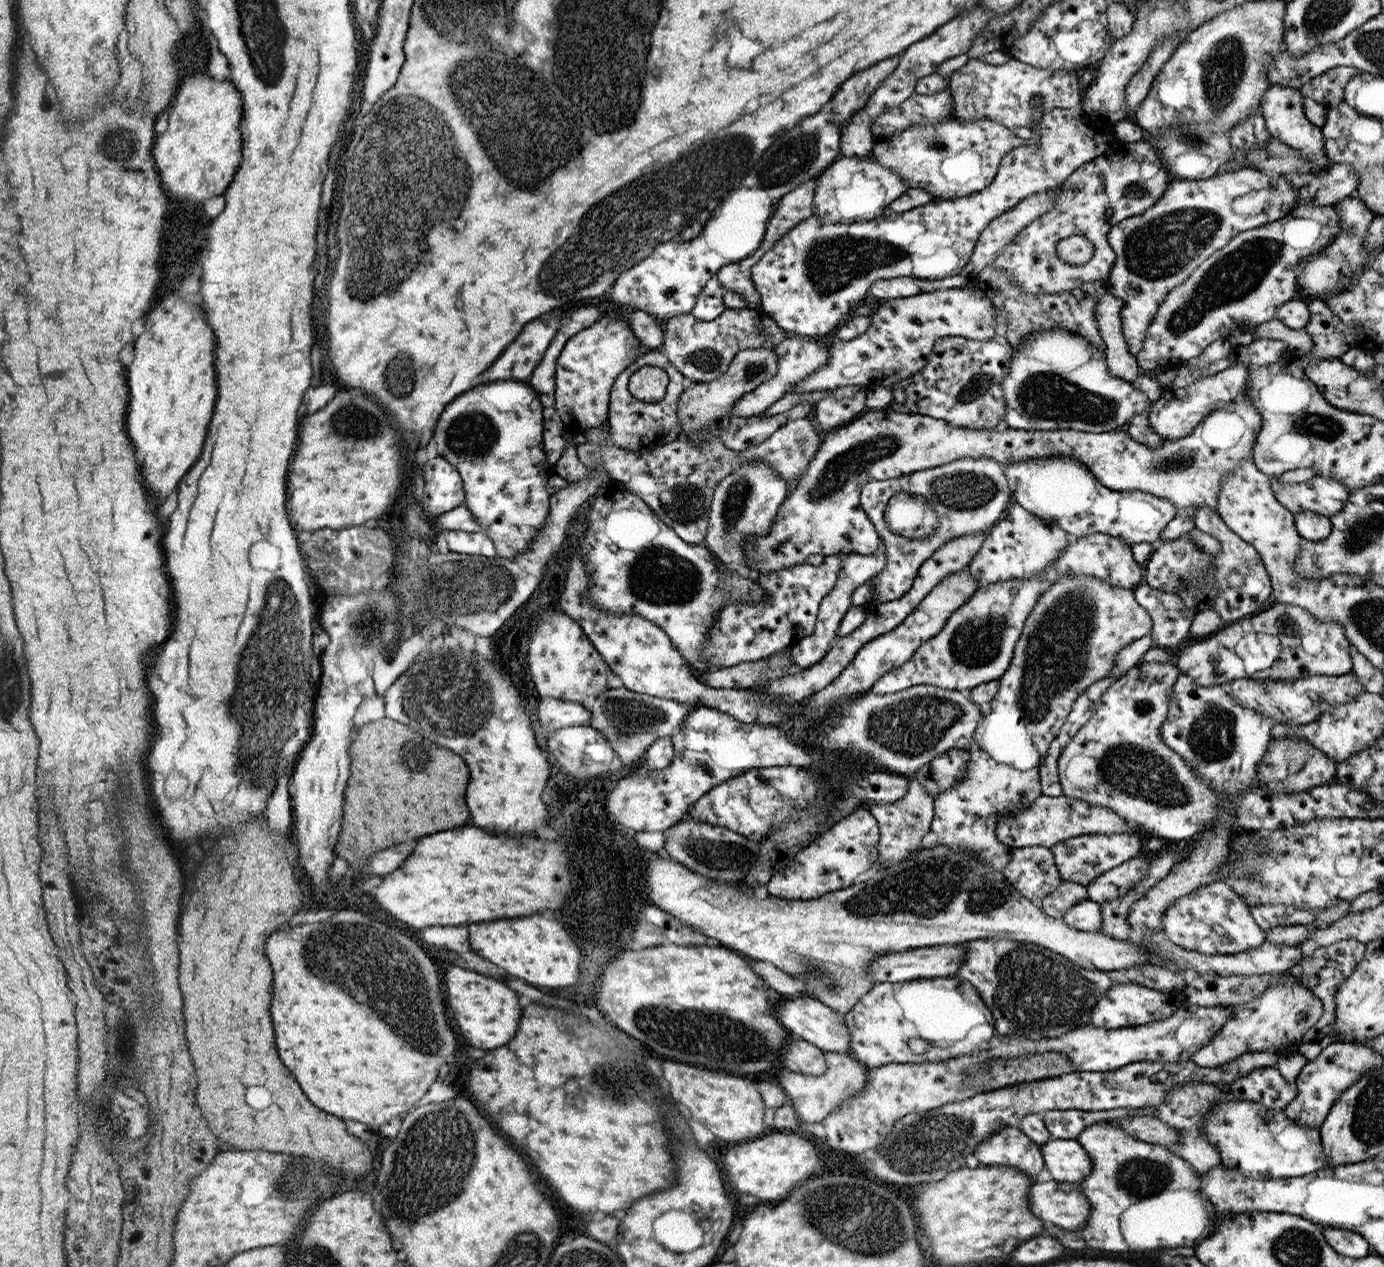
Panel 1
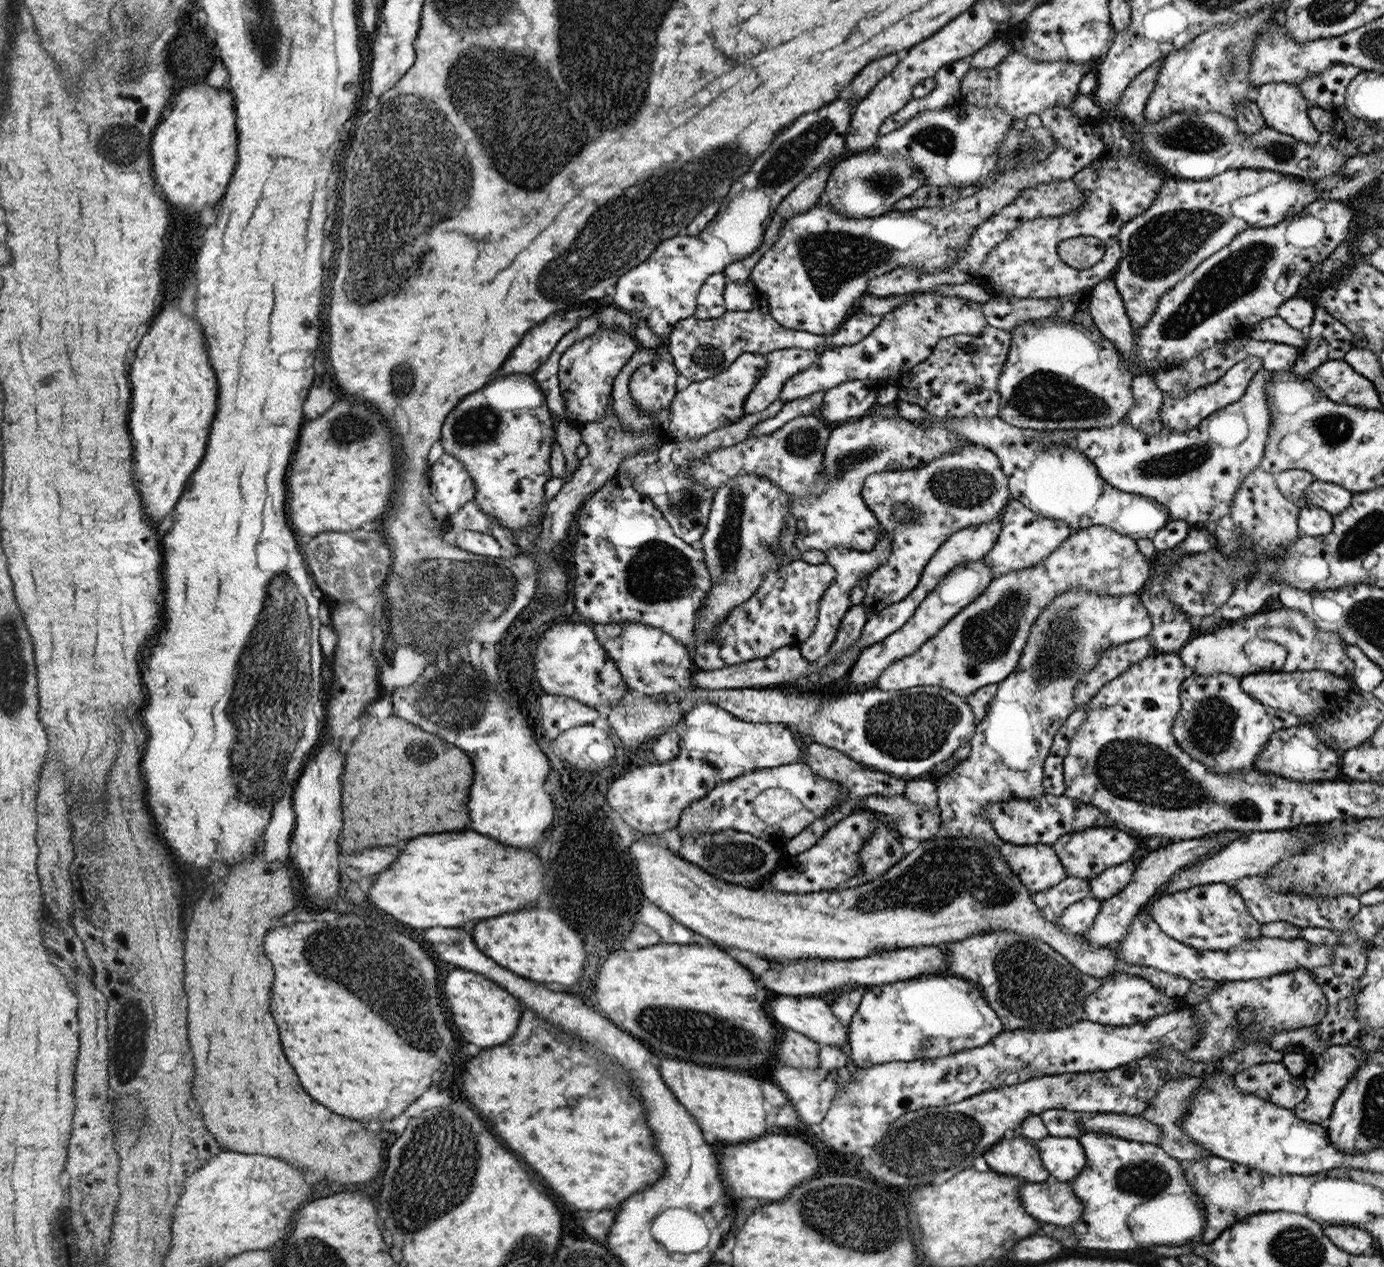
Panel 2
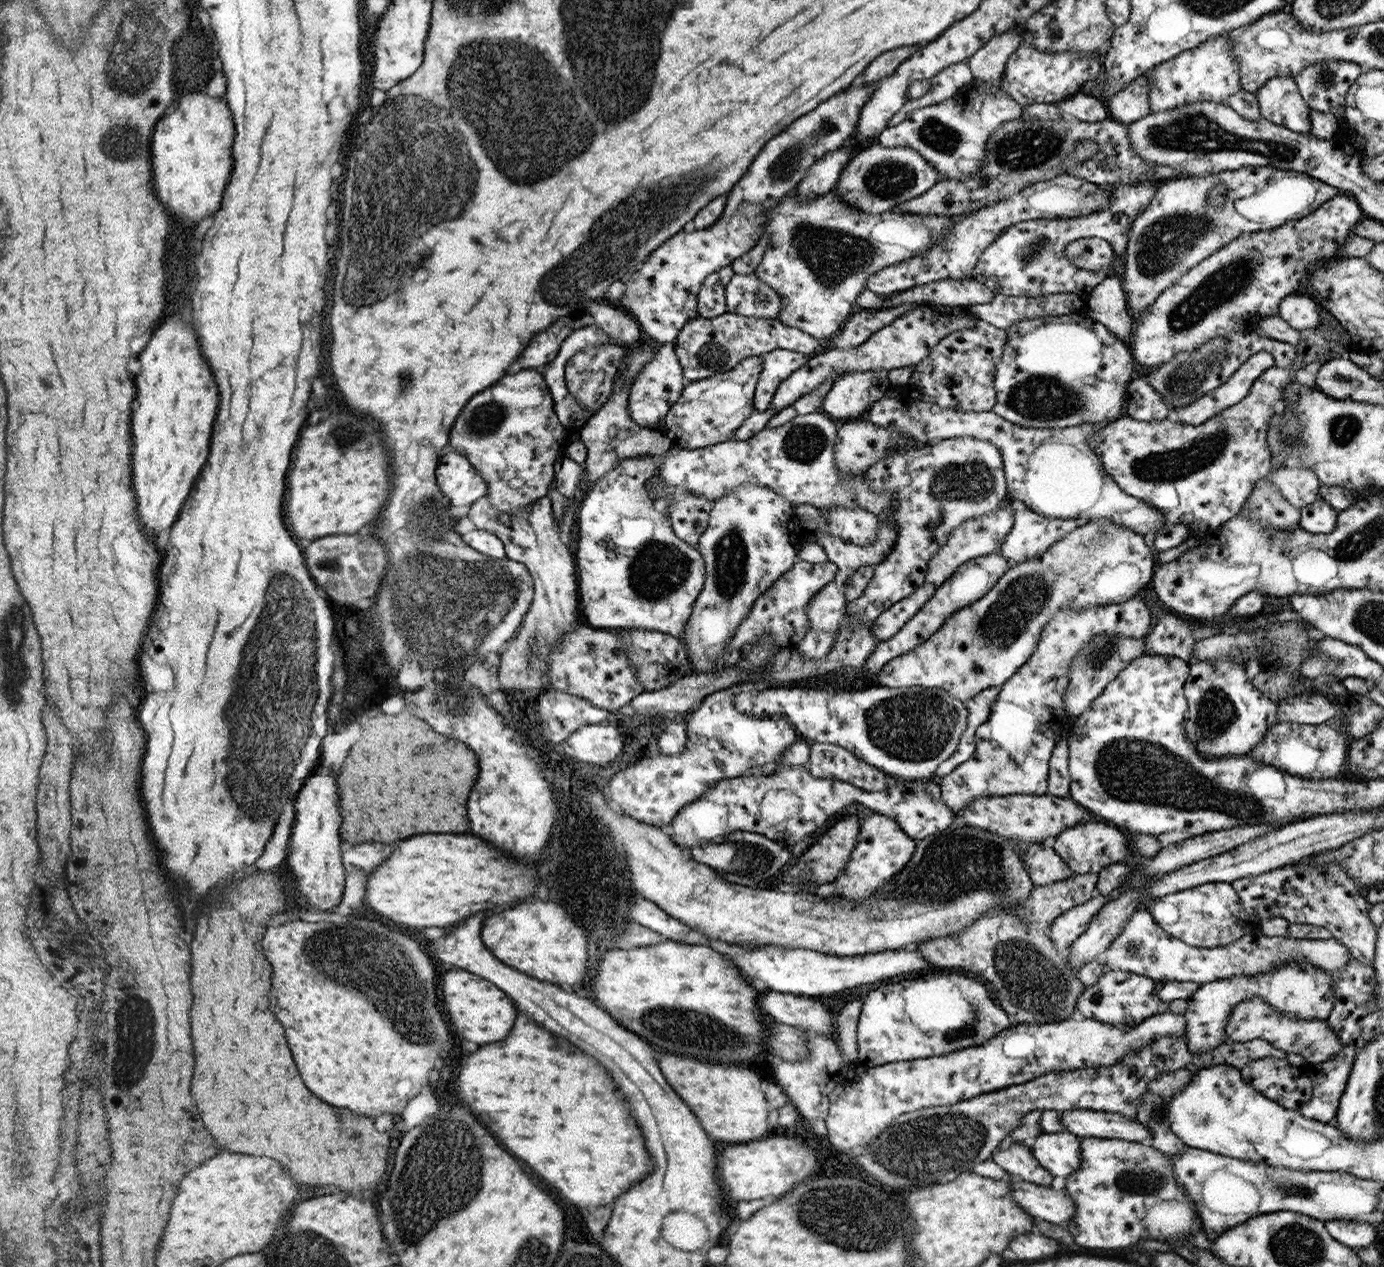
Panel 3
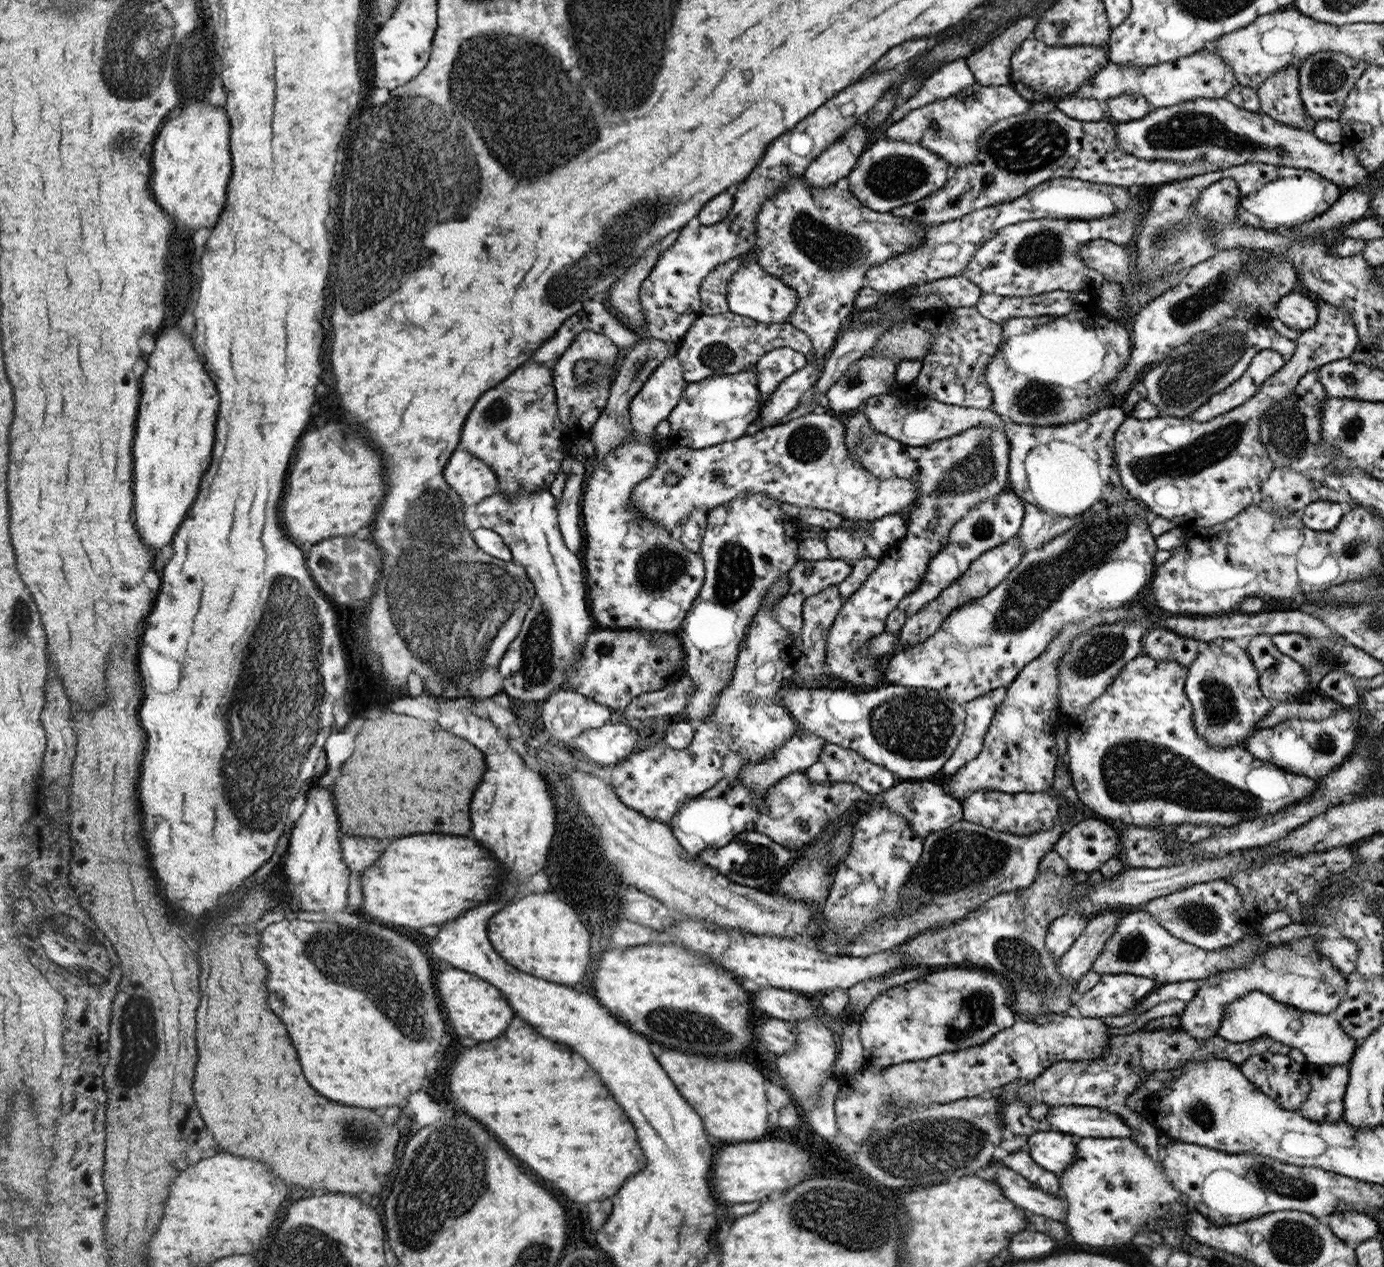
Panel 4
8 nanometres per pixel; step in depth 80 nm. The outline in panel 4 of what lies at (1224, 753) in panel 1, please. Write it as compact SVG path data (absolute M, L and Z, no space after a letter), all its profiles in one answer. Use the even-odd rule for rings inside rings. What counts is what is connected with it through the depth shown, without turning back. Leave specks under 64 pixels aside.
M1224 639L1216 643L1203 643L1199 654L1187 668L1187 679L1183 691L1187 694L1192 705L1196 734L1203 738L1208 746L1216 748L1246 747L1247 738L1253 732L1258 732L1256 725L1271 711L1272 704L1260 690L1258 671L1254 667L1247 654L1244 640Z

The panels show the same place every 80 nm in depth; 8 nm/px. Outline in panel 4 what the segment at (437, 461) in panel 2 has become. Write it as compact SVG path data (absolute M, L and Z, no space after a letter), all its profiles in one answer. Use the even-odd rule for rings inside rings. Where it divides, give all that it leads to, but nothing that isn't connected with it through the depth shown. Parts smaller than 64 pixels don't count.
M462 448L450 458L445 478L460 494L464 505L478 505L480 501L496 494L500 488L493 467L485 460L477 459L473 452Z

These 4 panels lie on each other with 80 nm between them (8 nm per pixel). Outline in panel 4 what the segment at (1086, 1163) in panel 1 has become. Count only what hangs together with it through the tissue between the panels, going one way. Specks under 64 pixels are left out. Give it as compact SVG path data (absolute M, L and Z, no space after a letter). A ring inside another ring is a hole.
M1052 1129L1038 1131L1029 1136L1026 1150L1036 1164L1060 1176L1074 1162L1076 1141L1071 1134Z

